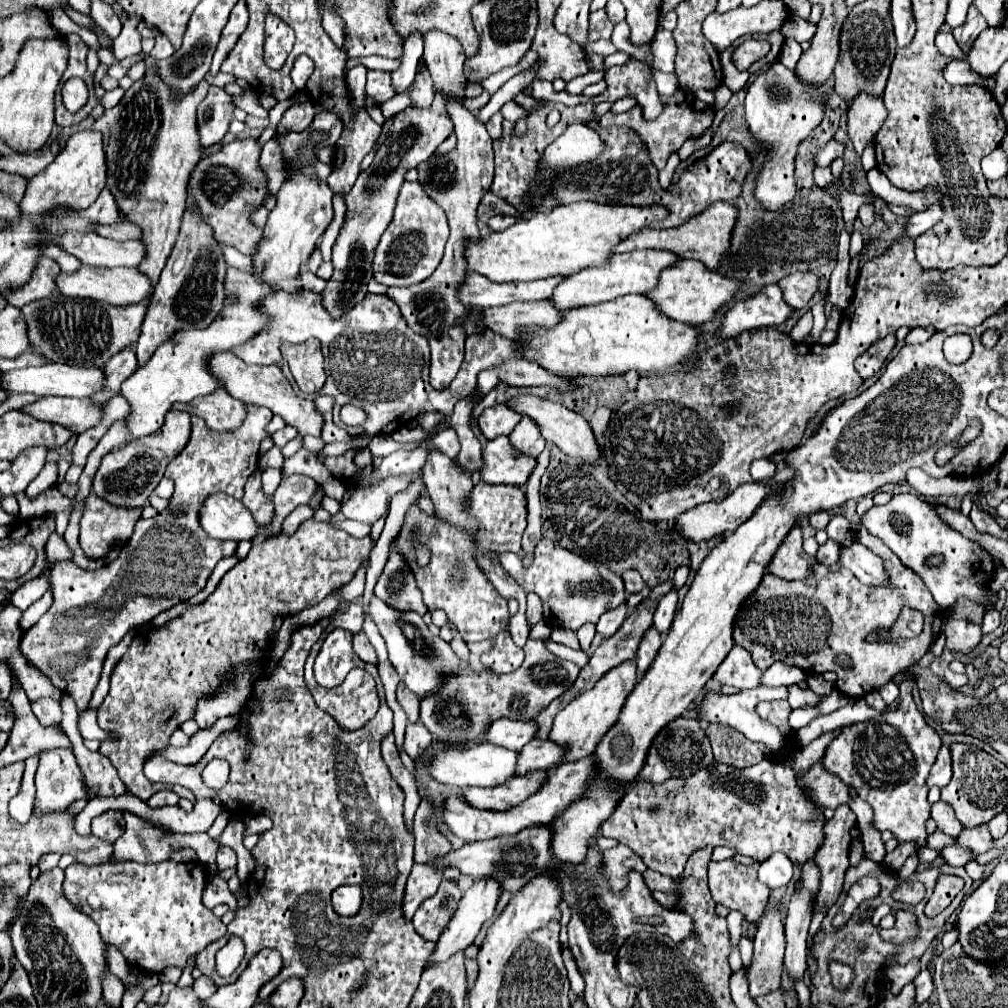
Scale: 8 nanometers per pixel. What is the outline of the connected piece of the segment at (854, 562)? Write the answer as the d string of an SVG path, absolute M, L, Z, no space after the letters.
M857 541L851 547L839 551L839 561L865 585L889 583L889 575L883 569L881 557Z

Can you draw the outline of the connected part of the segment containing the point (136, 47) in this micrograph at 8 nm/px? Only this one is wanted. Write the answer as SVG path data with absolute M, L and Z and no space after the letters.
M135 14L128 15L119 37L113 41L113 57L115 59L121 61L129 55L139 55L141 53L141 35L137 31L137 25L140 21L139 16Z

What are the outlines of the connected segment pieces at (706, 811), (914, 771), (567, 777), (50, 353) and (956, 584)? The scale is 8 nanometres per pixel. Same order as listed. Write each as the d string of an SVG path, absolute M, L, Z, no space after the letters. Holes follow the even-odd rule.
M763 759L761 763L745 769L733 769L729 765L721 765L719 761L713 761L709 769L699 769L691 779L687 777L685 781L681 781L681 777L673 777L673 781L663 781L661 785L639 781L625 793L613 815L603 823L601 835L625 843L643 859L649 869L673 879L681 879L685 861L705 845L735 847L741 855L749 855L759 861L765 861L775 851L781 851L793 863L805 863L821 847L823 825L825 817L813 811L813 805L799 789L793 769L787 761Z
M903 681L899 689L901 705L897 711L841 729L825 749L823 769L853 787L873 807L873 825L877 831L891 831L899 845L913 841L923 849L927 845L925 823L931 807L927 801L927 775L941 747L941 737L925 723L923 713L915 707L911 697L913 681Z
M593 755L585 757L581 761L575 761L575 763L559 765L553 771L553 775L545 781L545 785L541 785L541 789L537 793L533 793L533 797L525 799L521 805L515 805L513 809L507 809L507 811L483 811L483 809L475 809L471 805L467 805L459 797L447 797L443 823L449 827L449 831L453 835L463 839L465 843L475 843L475 841L483 841L483 839L501 837L501 835L513 835L513 833L517 833L525 827L533 827L533 825L549 825L555 817L559 817L563 813L563 809L567 809L573 801L577 801L585 793L585 785L593 777L593 773L595 773L595 757Z
M53 293L53 297L45 297L23 305L21 315L27 323L27 337L33 353L43 355L45 359L55 363L101 367L109 357L119 353L121 349L130 347L135 350L147 305L149 297L147 301L139 301L137 305L115 307L93 299L65 297Z
M897 493L887 505L875 505L865 511L861 515L861 525L871 535L879 537L899 557L901 563L905 563L923 579L933 595L933 601L937 601L941 609L955 605L955 601L961 597L967 597L985 607L995 605L997 593L989 589L995 573L993 557L973 541L947 527L925 499L913 493ZM933 555L943 557L943 563L937 567L929 567L927 559Z

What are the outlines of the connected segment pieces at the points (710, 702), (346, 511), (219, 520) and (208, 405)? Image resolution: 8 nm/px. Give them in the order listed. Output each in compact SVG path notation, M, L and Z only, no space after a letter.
M757 687L757 689L749 689L749 691L741 691L737 695L719 695L719 693L711 693L709 697L705 697L701 701L701 709L699 709L699 715L709 721L709 723L723 723L723 725L729 725L733 729L737 729L739 733L743 733L749 741L755 741L755 743L763 743L765 747L777 751L781 749L781 733L775 725L769 725L767 721L763 721L757 711L755 711L755 705L759 701L775 701L775 699L787 699L787 687L777 687L777 689L771 689L771 687Z
M423 472L387 477L379 487L363 487L353 493L353 503L343 503L341 513L345 519L361 521L373 525L377 519L385 517L389 511L389 499L405 491L415 479L421 479Z
M215 493L203 503L201 527L213 539L251 541L259 533L259 525L249 509L225 493Z
M223 387L211 395L197 397L191 403L177 403L175 409L205 419L213 431L233 431L245 419L245 403L233 399Z

